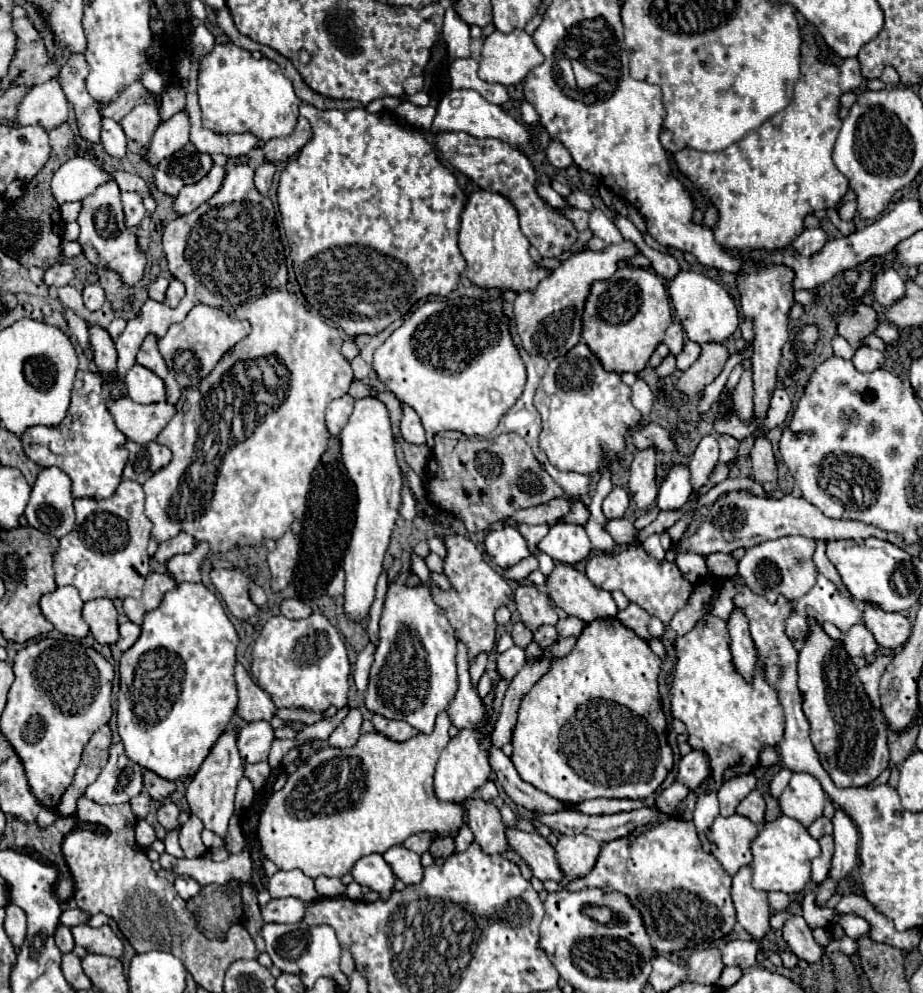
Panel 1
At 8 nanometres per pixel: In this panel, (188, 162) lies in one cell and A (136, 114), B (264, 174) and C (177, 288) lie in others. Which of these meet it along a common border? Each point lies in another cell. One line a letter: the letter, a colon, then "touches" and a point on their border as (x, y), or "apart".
A: apart
B: apart
C: apart

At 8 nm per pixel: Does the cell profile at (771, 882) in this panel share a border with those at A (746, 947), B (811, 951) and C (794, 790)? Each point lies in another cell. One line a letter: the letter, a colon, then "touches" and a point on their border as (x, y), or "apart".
A: apart
B: apart
C: touches (795, 819)

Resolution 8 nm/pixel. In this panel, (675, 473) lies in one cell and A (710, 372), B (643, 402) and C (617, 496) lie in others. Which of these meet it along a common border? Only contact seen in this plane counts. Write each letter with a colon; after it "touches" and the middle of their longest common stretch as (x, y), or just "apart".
A: apart
B: apart
C: apart

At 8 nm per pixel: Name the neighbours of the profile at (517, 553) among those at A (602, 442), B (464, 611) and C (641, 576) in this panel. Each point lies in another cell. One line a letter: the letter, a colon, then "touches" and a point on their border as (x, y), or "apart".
A: apart
B: touches (489, 561)
C: apart

